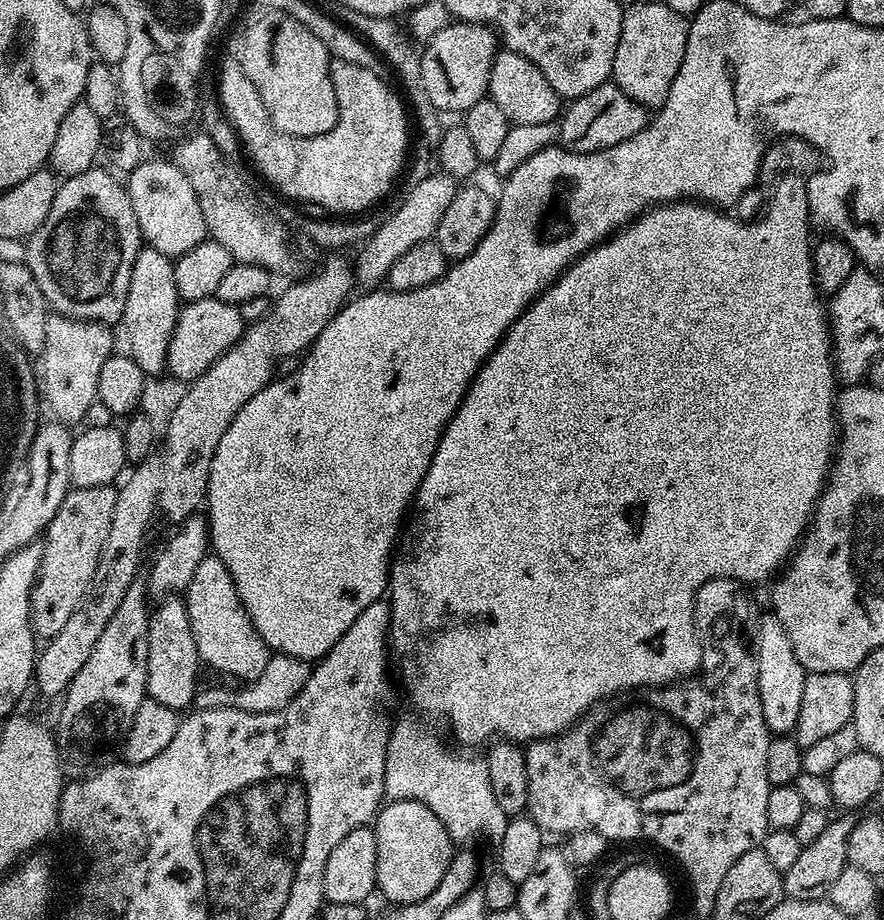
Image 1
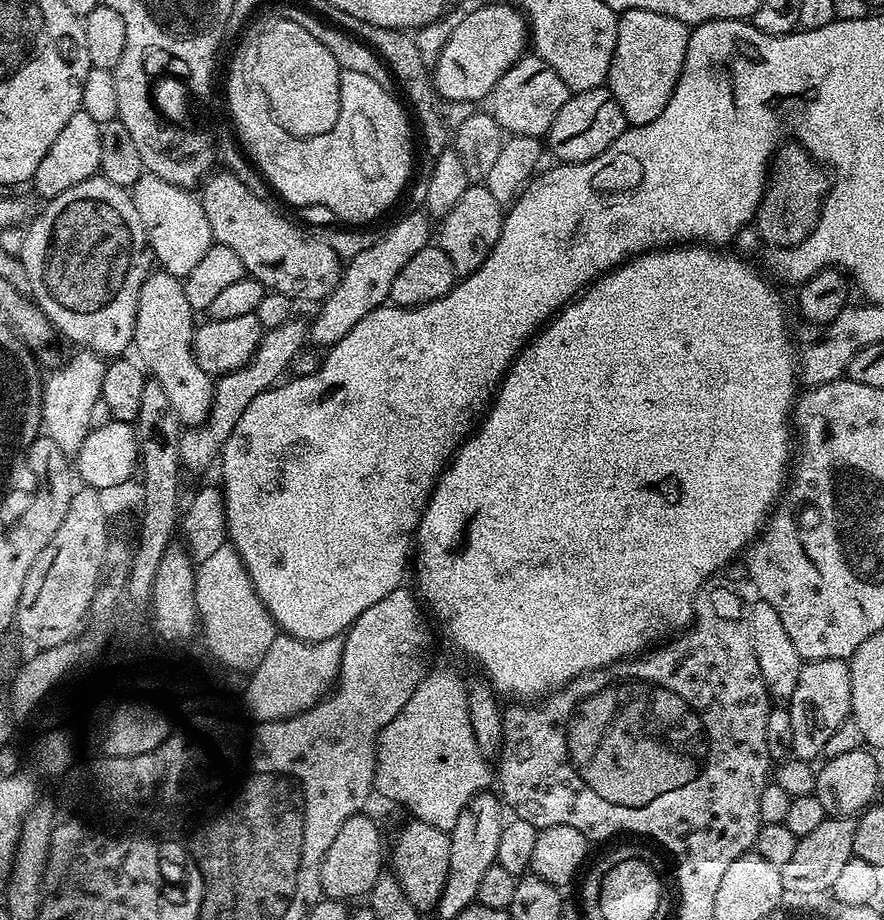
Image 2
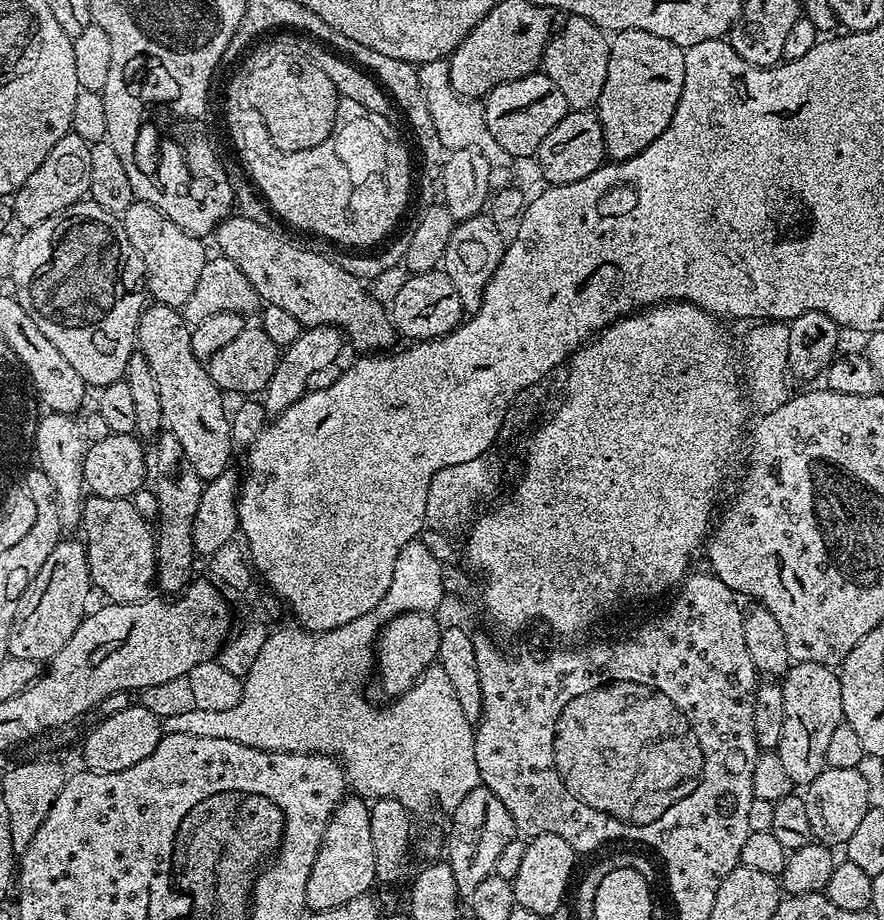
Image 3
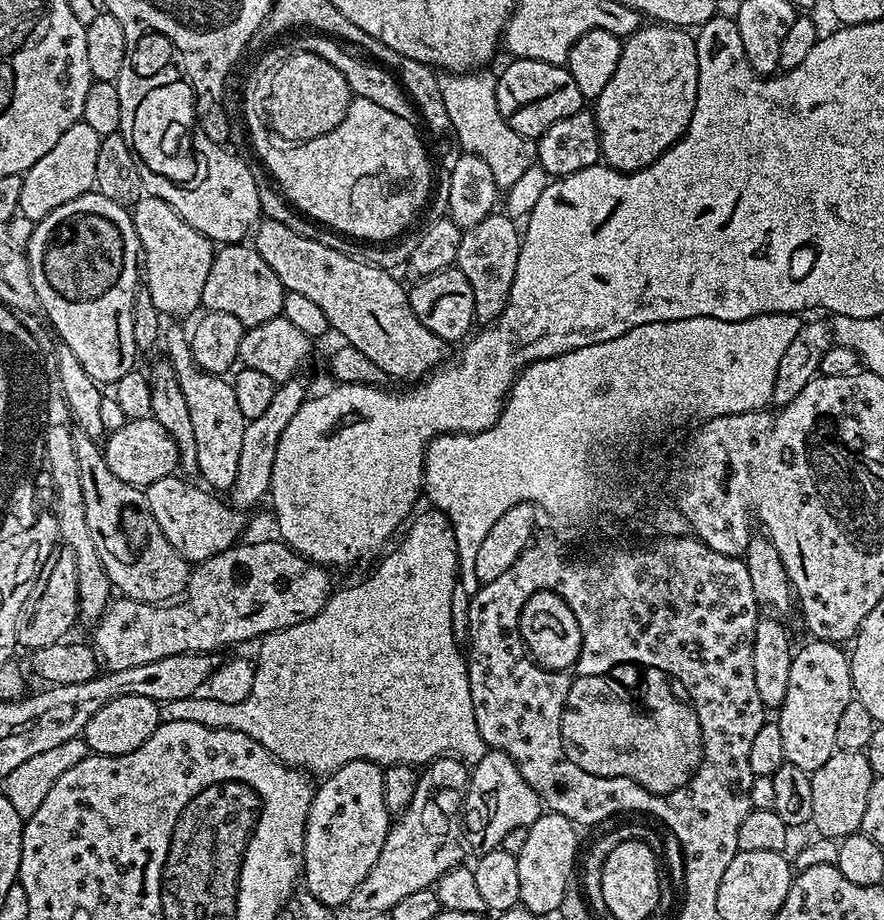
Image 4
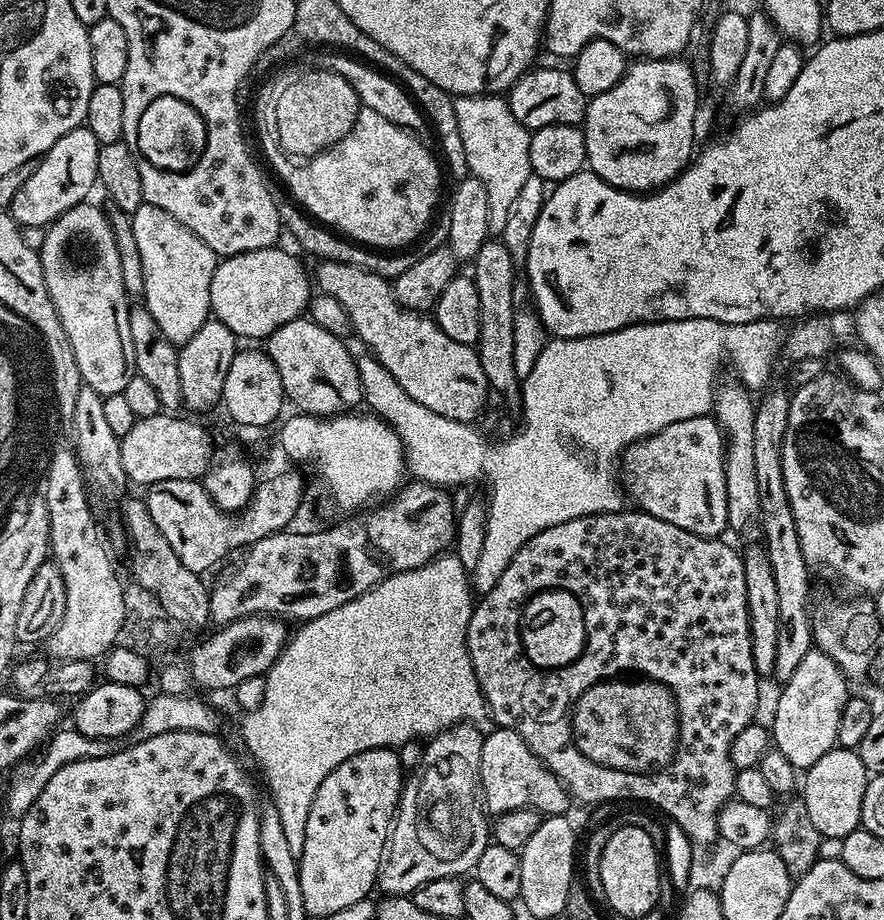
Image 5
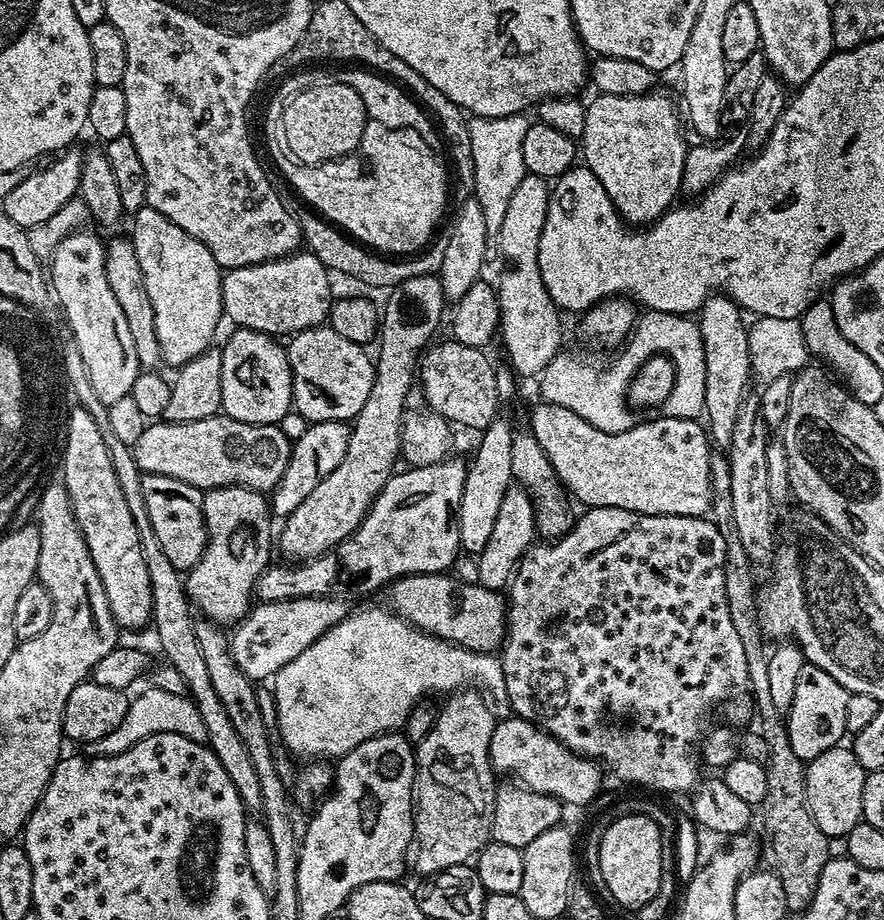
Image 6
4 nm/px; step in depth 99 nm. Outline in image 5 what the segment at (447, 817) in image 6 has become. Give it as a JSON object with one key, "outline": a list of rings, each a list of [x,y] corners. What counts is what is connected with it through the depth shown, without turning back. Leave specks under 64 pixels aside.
{"outline":[[[472,722],[455,724],[424,744],[420,764],[402,785],[400,806],[390,829],[386,855],[376,876],[376,888],[382,890],[384,896],[408,896],[418,890],[418,886],[434,882],[434,878],[463,877],[463,872],[471,873],[478,858],[482,858],[482,850],[490,843],[490,820],[478,803],[484,736],[476,727]]]}

